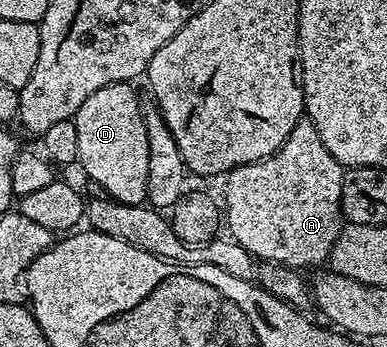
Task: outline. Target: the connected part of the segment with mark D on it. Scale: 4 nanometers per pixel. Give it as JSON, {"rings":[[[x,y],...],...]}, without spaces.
{"rings":[[[117,82],[100,88],[100,92],[92,92],[80,104],[72,121],[76,124],[76,132],[80,143],[77,165],[102,189],[101,193],[108,198],[114,198],[124,204],[143,205],[146,199],[148,184],[149,154],[148,134],[145,132],[144,106],[138,103],[138,94],[129,82]]]}

